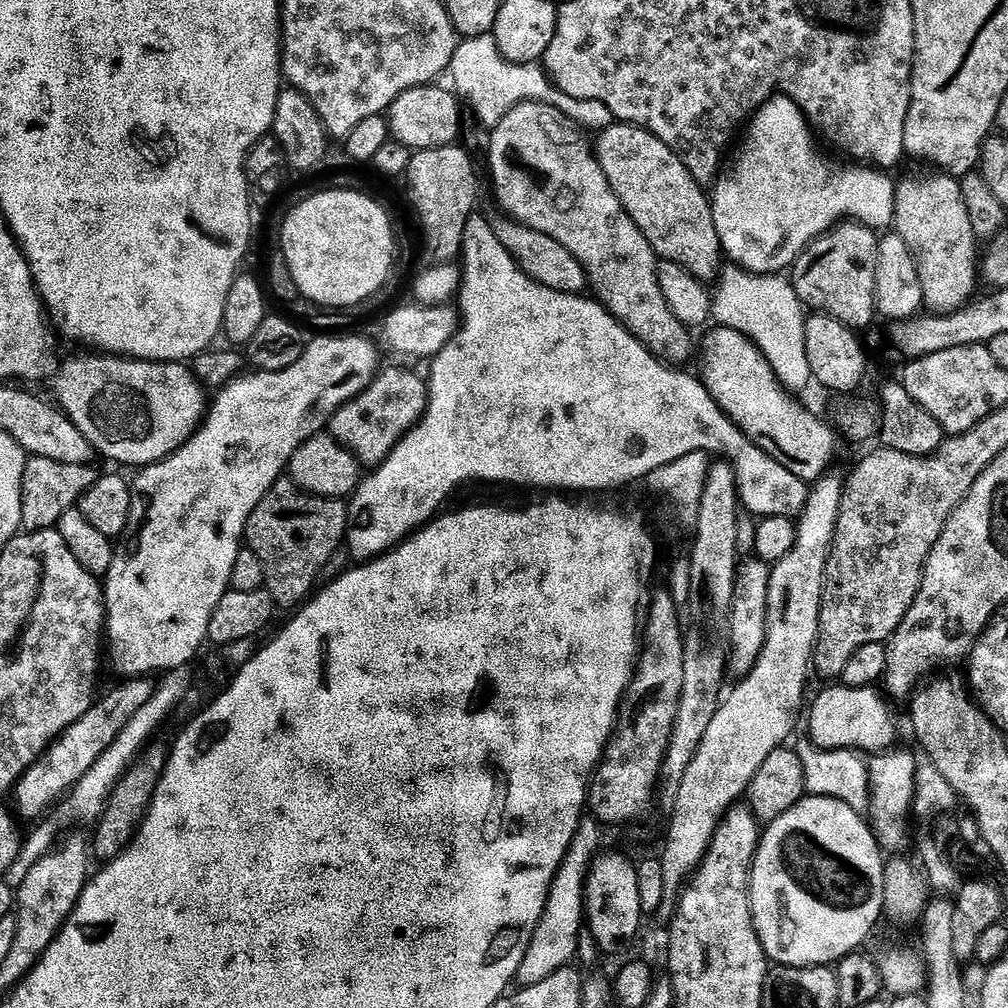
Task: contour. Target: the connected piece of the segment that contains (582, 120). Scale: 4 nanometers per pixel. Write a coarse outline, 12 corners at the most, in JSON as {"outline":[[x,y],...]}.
{"outline":[[495,35],[457,43],[455,95],[496,128],[520,104],[581,129],[614,123],[602,102],[559,92],[539,63],[515,64]]}

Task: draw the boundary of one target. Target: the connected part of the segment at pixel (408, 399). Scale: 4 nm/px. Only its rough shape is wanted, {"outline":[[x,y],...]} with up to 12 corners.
{"outline":[[388,368],[332,415],[364,466],[416,425],[428,385]]}

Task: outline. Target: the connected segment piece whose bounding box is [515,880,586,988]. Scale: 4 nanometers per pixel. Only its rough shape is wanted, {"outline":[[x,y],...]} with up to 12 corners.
{"outline":[[552,884],[516,971],[529,988],[577,959],[586,892]]}

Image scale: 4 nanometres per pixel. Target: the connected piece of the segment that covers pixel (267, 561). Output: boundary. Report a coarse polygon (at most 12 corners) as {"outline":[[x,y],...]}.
{"outline":[[277,480],[244,527],[277,609],[345,543],[343,499]]}

